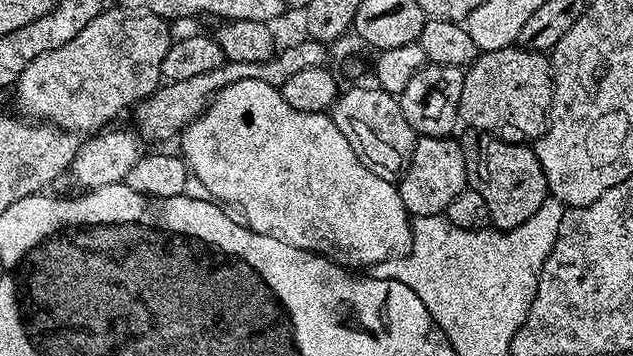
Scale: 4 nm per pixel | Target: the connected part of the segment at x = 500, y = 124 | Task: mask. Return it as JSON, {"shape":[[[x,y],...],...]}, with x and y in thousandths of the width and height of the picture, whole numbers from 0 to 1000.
{"shape":[[[823,132],[757,146],[735,208],[724,303],[731,354],[814,402],[842,402],[861,374],[875,264],[875,208],[861,146]]]}

